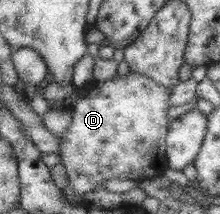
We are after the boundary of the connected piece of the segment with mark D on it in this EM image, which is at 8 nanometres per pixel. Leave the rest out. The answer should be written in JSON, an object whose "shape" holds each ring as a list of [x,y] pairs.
{"shape":[[[129,72],[104,83],[91,81],[80,90],[76,89],[75,97],[65,103],[72,110],[71,123],[58,138],[59,163],[66,170],[68,182],[63,188],[66,193],[81,196],[95,191],[106,179],[130,179],[144,181],[163,174],[166,165],[164,138],[167,134],[166,115],[170,90],[159,87],[148,77]]]}

